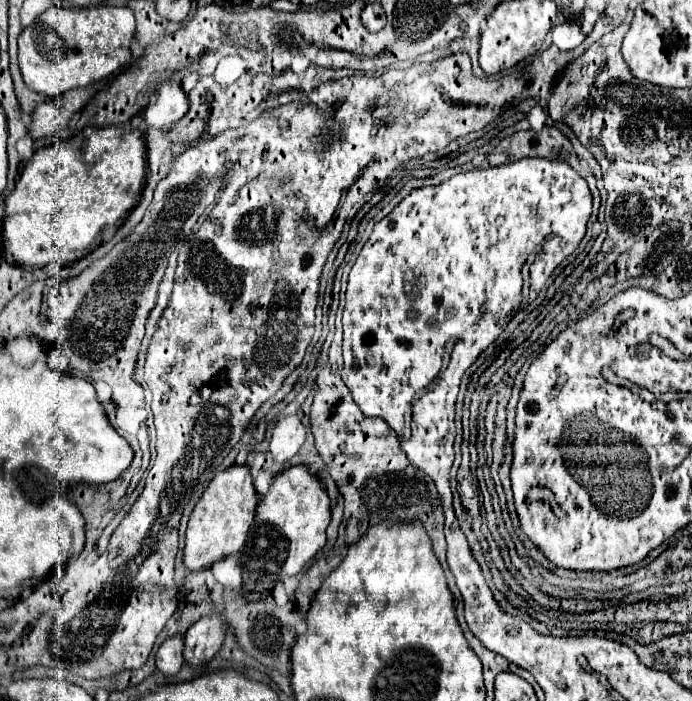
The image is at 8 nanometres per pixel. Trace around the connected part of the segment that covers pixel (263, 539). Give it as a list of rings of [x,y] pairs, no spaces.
[[[292,466],[282,472],[278,472],[270,484],[270,490],[262,496],[256,518],[248,530],[248,540],[242,550],[242,592],[248,600],[262,600],[266,594],[272,592],[276,582],[298,574],[308,560],[316,556],[316,552],[326,544],[326,528],[330,524],[330,498],[320,486],[318,478],[308,472],[306,466]]]

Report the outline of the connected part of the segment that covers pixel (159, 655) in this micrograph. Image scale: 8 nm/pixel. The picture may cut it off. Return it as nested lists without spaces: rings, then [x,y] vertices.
[[[170,636],[156,652],[156,668],[164,676],[174,676],[180,672],[184,658],[182,658],[182,636]]]

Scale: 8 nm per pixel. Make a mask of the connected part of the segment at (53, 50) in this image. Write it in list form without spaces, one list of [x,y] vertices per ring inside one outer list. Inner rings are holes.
[[[90,6],[80,10],[64,10],[64,8],[48,8],[40,14],[30,26],[26,26],[18,38],[18,64],[26,86],[38,94],[46,94],[52,98],[64,96],[72,88],[86,88],[110,74],[122,70],[132,54],[130,44],[134,40],[136,22],[134,14],[126,6]]]

